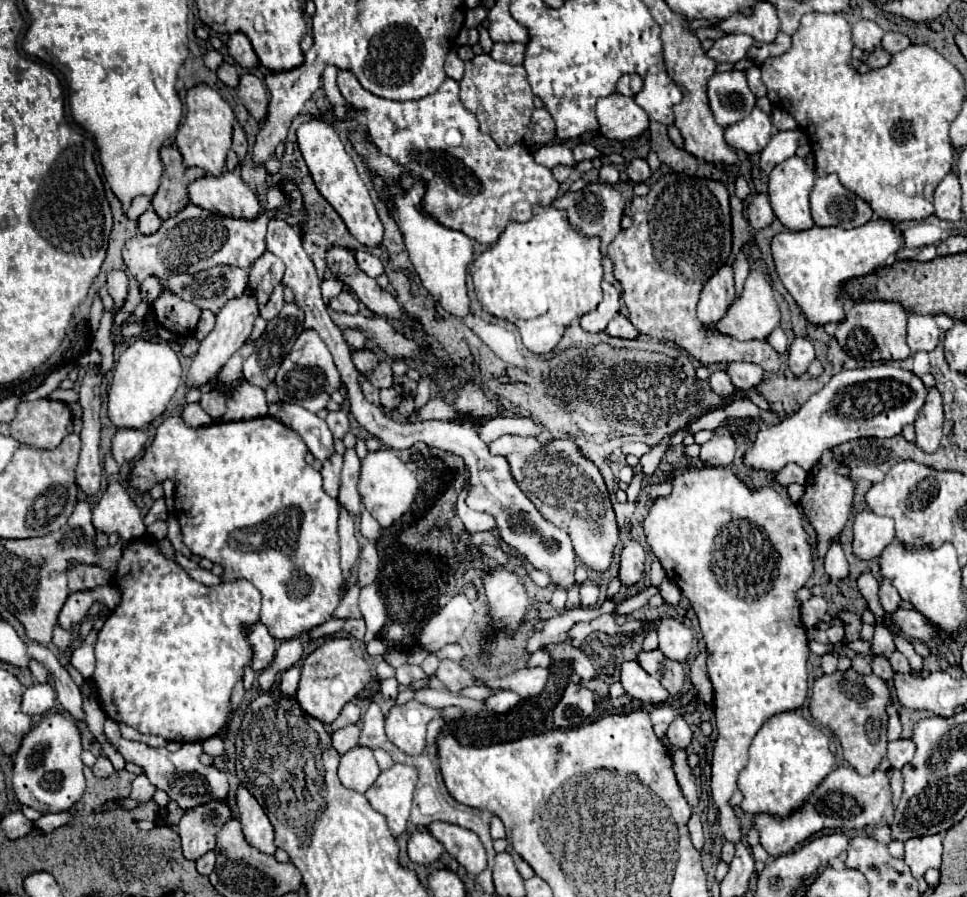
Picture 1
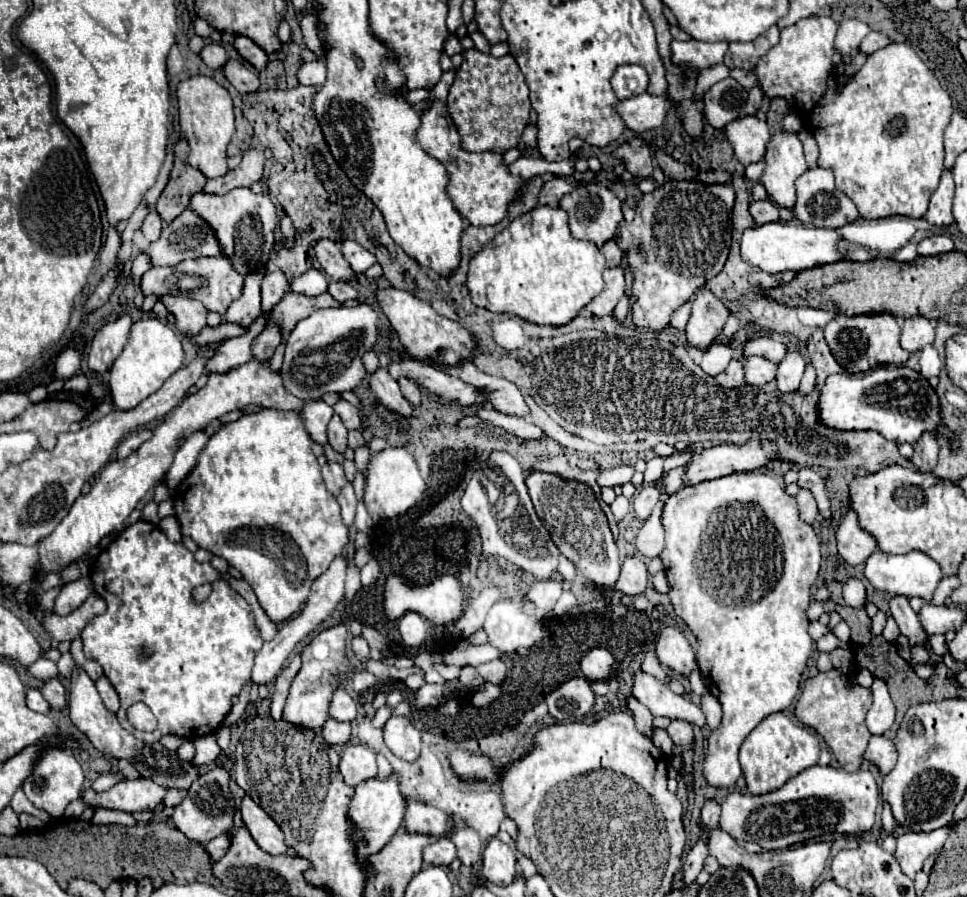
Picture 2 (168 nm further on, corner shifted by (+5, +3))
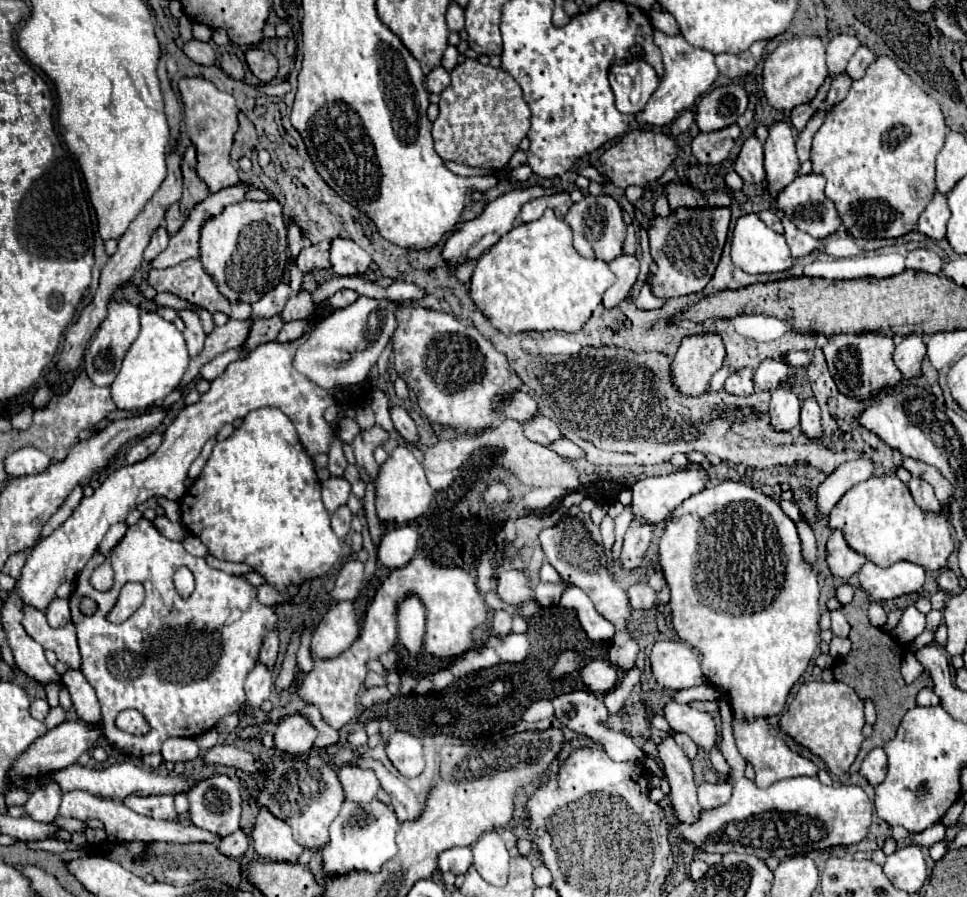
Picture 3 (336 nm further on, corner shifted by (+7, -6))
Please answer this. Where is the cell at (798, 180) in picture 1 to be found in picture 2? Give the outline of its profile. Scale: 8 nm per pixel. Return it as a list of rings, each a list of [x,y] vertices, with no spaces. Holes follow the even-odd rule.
[[[776,132],[766,144],[766,168],[760,182],[768,196],[778,204],[792,208],[796,202],[794,182],[802,176],[808,166],[804,160],[802,142],[796,132]]]

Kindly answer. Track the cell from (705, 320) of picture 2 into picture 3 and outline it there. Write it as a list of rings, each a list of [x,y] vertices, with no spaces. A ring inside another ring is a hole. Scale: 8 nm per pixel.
[[[718,333],[684,337],[672,361],[672,381],[686,395],[702,395],[724,359],[726,349]]]

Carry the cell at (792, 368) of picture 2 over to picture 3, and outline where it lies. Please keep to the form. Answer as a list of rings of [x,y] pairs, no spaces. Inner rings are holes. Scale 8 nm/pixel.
[[[782,381],[778,389],[772,391],[770,417],[772,425],[780,431],[790,431],[800,423],[800,399],[792,383]]]

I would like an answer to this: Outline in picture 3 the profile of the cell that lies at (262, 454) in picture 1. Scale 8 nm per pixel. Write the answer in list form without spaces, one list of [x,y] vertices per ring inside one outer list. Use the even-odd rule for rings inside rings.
[[[280,409],[248,413],[228,439],[216,443],[200,477],[178,503],[186,531],[198,537],[216,559],[246,563],[276,591],[324,577],[342,553],[342,541],[332,531],[330,513],[320,497],[320,481],[312,459],[304,447],[300,449],[296,427]]]

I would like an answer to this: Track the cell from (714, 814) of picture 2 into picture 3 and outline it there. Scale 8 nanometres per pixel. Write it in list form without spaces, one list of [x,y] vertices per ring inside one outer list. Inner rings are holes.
[[[702,783],[698,785],[698,801],[702,809],[716,809],[724,805],[732,795],[730,783]]]

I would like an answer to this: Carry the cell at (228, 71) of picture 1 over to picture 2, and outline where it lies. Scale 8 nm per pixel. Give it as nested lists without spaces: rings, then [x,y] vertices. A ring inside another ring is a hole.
[[[214,42],[206,44],[206,46],[200,50],[200,58],[202,58],[210,68],[214,68],[214,70],[220,70],[220,68],[226,64],[226,60],[228,60],[224,48],[222,48],[220,44],[214,44]]]

